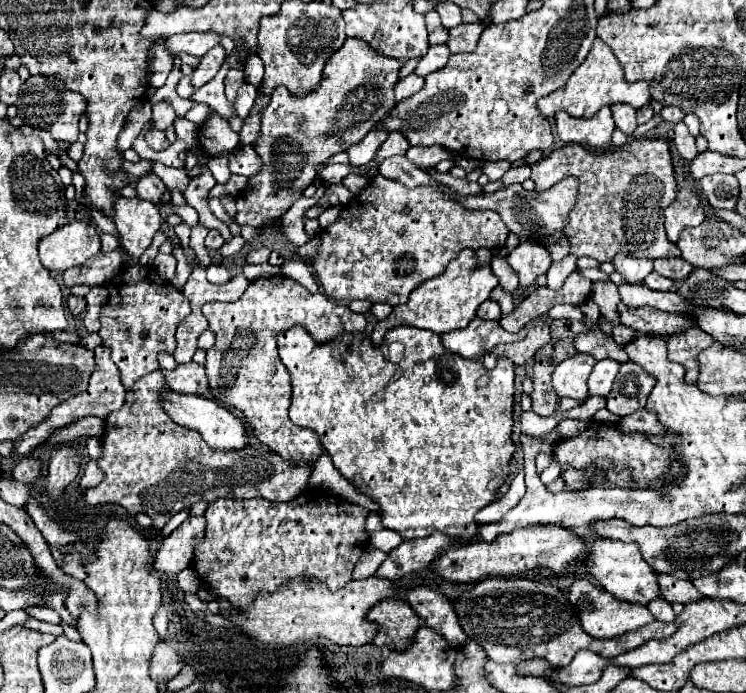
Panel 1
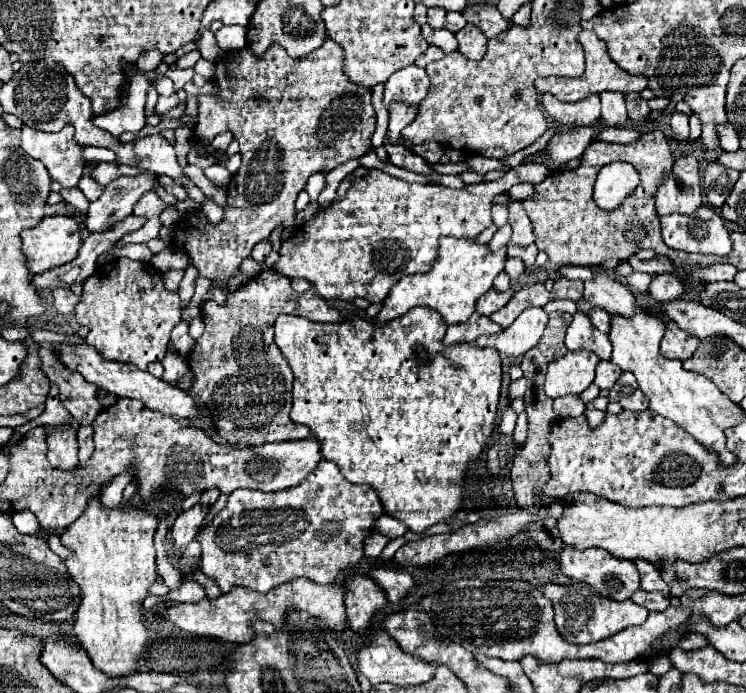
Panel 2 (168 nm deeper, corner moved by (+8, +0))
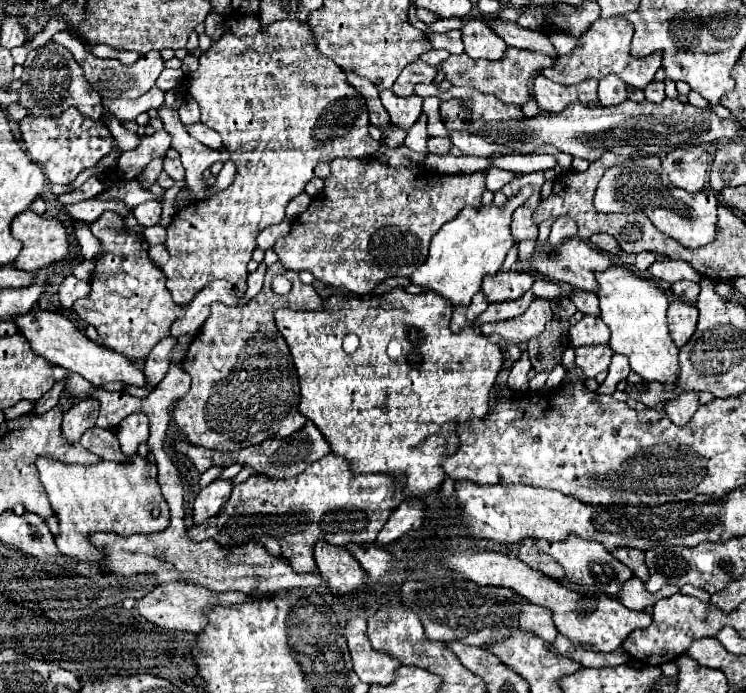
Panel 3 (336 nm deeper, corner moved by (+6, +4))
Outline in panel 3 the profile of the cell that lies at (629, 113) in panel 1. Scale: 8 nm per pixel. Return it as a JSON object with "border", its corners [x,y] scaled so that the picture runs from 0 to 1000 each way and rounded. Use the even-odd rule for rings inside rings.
{"border":[[[815,110],[815,113],[804,115],[802,144],[804,144],[804,153],[812,153],[812,156],[836,147],[839,144],[839,121],[826,110]]]}

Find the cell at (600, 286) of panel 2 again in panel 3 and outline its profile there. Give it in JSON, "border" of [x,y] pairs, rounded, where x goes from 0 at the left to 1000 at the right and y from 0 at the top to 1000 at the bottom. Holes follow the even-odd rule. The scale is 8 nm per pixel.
{"border":[[[764,343],[753,355],[748,355],[748,375],[729,372],[716,378],[692,378],[692,390],[724,392],[745,407],[759,407],[767,416],[777,416],[786,421],[799,421],[802,407],[796,395],[818,384],[820,372],[810,364],[796,361],[788,349]]]}

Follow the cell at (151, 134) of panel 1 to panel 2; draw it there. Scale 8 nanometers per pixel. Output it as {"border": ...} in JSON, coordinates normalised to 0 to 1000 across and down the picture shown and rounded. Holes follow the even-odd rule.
{"border":[[[214,193],[193,196],[180,205],[180,225],[182,234],[177,237],[180,242],[188,245],[204,245],[209,251],[223,251],[231,257],[244,254],[244,242],[236,234],[233,211],[225,208]]]}

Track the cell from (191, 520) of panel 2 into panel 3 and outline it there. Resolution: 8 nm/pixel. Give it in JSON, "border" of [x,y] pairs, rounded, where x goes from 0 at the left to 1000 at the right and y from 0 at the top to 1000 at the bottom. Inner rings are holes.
{"border":[[[287,693],[282,701],[268,707],[268,713],[260,722],[260,742],[257,742],[260,756],[276,753],[287,742],[292,742],[292,736],[308,719],[308,710],[311,710],[308,693]]]}

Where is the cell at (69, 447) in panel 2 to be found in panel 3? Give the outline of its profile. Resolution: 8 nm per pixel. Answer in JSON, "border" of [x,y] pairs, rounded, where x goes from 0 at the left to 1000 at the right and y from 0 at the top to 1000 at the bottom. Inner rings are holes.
{"border":[[[113,574],[105,583],[99,583],[88,597],[86,597],[86,609],[83,609],[83,632],[91,641],[99,641],[107,635],[107,629],[123,618],[129,612],[131,603],[131,577],[123,574]]]}

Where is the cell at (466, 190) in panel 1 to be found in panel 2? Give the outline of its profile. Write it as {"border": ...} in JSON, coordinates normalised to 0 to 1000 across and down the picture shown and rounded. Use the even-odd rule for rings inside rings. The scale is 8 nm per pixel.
{"border":[[[515,196],[515,214],[517,214],[525,237],[531,237],[536,242],[544,242],[544,245],[552,245],[552,248],[563,248],[563,251],[576,251],[579,248],[579,240],[571,237],[568,228],[563,228],[560,222],[552,222],[550,214],[542,214],[536,208],[525,208],[520,202],[520,196]]]}

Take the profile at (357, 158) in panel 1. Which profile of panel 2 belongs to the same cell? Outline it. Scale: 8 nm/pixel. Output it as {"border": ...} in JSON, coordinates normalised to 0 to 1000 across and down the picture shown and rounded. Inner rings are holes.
{"border":[[[558,92],[544,95],[520,113],[515,127],[515,150],[520,153],[528,144],[544,150],[563,150],[563,144],[574,136],[574,124],[576,115],[568,98],[560,98]]]}

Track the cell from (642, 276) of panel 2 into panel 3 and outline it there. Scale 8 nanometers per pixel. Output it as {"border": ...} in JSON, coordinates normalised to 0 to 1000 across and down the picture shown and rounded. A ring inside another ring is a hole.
{"border":[[[890,372],[887,378],[877,378],[869,392],[879,401],[887,401],[893,407],[909,407],[909,404],[936,404],[936,392],[917,375],[898,375]]]}

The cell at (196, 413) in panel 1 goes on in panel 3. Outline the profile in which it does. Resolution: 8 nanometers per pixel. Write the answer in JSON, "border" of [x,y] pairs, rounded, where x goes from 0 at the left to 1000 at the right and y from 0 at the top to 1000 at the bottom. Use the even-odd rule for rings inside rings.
{"border":[[[48,447],[48,450],[38,450],[38,453],[29,453],[21,459],[21,468],[27,473],[27,479],[38,488],[40,499],[46,508],[56,511],[67,525],[75,525],[75,528],[83,528],[86,534],[91,537],[102,537],[107,543],[113,543],[115,548],[121,548],[126,557],[139,557],[142,551],[164,551],[164,554],[177,554],[177,557],[185,557],[185,560],[198,560],[198,548],[196,548],[196,540],[190,534],[182,531],[182,525],[115,488],[88,456],[83,453],[75,453],[75,450],[56,450],[56,447]]]}

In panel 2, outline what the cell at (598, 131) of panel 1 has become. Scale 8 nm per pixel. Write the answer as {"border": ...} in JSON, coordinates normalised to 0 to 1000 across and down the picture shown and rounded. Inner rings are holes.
{"border":[[[735,133],[735,136],[727,136],[724,147],[727,147],[727,156],[732,159],[732,165],[756,185],[791,182],[804,170],[804,139],[802,136],[794,136],[783,144],[759,150]]]}

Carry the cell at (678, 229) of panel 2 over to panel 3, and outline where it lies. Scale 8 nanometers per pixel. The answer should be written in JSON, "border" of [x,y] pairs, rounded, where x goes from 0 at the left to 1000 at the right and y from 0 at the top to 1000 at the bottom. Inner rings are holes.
{"border":[[[861,225],[853,228],[853,234],[834,234],[815,242],[802,263],[796,297],[802,306],[850,306],[850,300],[855,300],[885,335],[920,358],[938,358],[957,349],[962,332],[962,286],[954,277],[922,280],[920,274],[903,271],[887,245],[882,225]]]}

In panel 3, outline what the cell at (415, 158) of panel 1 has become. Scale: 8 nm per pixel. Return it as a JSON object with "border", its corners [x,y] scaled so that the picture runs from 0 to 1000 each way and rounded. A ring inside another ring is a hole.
{"border":[[[574,199],[574,219],[576,222],[595,225],[603,219],[603,214],[606,214],[603,199]]]}

